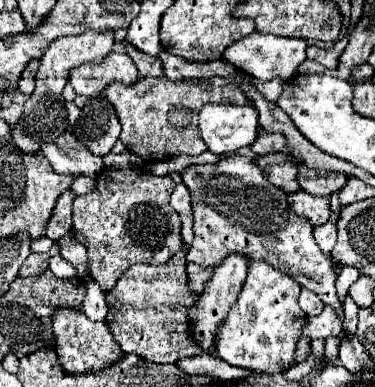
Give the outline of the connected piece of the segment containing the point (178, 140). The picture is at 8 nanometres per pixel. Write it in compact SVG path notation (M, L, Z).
M243 71L243 75L239 77L203 79L203 87L199 85L199 81L187 81L187 79L171 81L167 77L143 77L131 85L113 81L111 85L107 85L103 93L107 95L107 99L117 111L117 117L123 127L119 139L127 145L127 149L147 161L159 161L165 157L199 155L207 151L207 147L203 145L203 139L199 137L199 129L197 129L199 109L205 103L253 105L253 101L241 89L243 81L249 81L251 85L255 85L255 89L263 93L267 101L273 101L273 103L277 103L277 97L281 95L283 83L285 83L285 79L281 77L275 77L271 81L261 81Z

